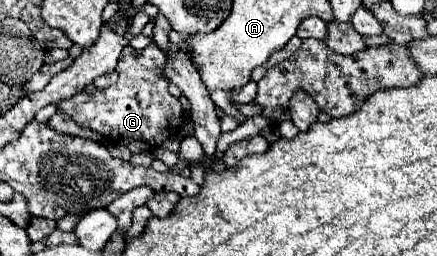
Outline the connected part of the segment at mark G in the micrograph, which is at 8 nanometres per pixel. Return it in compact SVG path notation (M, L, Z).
M151 43L149 47L135 51L127 45L121 51L117 63L119 81L107 89L97 89L93 95L79 93L75 99L59 103L59 111L69 115L79 127L91 129L111 143L123 143L133 155L149 153L159 143L173 137L183 125L183 109L179 99L169 93L169 79L165 75L165 55Z

